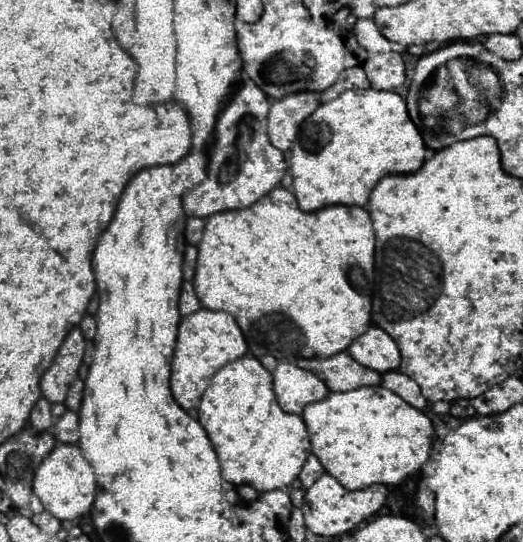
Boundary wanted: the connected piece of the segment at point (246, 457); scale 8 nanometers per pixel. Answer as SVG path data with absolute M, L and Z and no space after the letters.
M242 356L210 378L198 422L218 452L224 480L234 486L252 486L258 492L286 488L310 452L304 420L298 414L282 412L272 392L272 376L256 358Z

